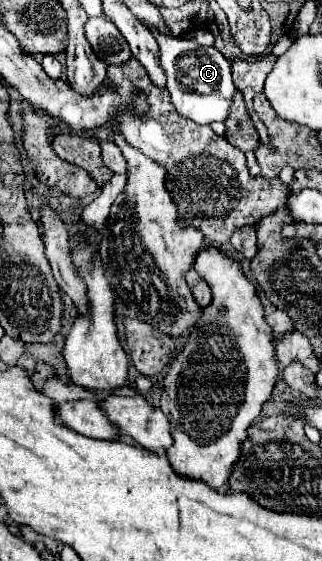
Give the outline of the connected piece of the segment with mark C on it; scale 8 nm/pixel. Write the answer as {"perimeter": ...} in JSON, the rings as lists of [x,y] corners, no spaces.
{"perimeter":[[[152,27],[150,31],[160,45],[160,67],[166,75],[166,89],[170,93],[170,103],[174,105],[176,113],[184,115],[196,125],[224,121],[234,95],[234,81],[228,59],[216,47],[202,47],[190,37],[160,33],[156,31],[156,27]]]}

